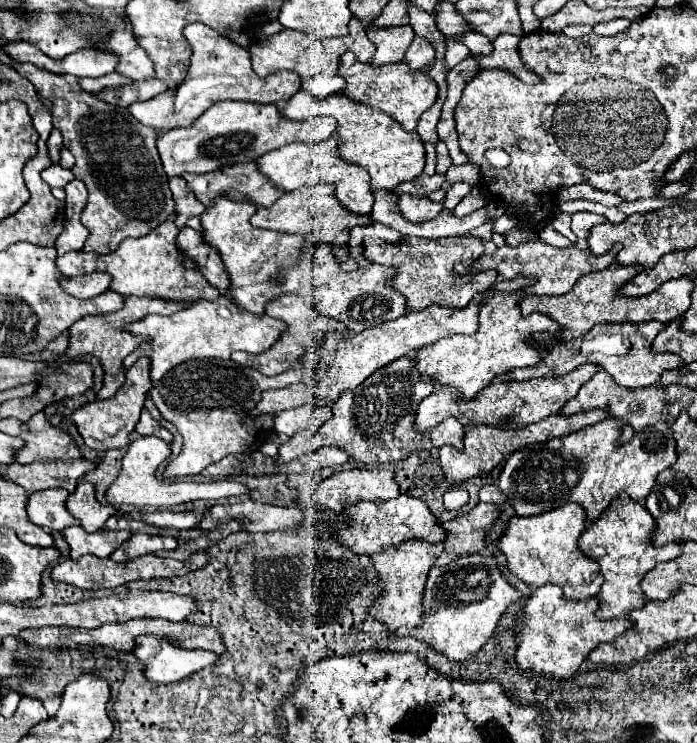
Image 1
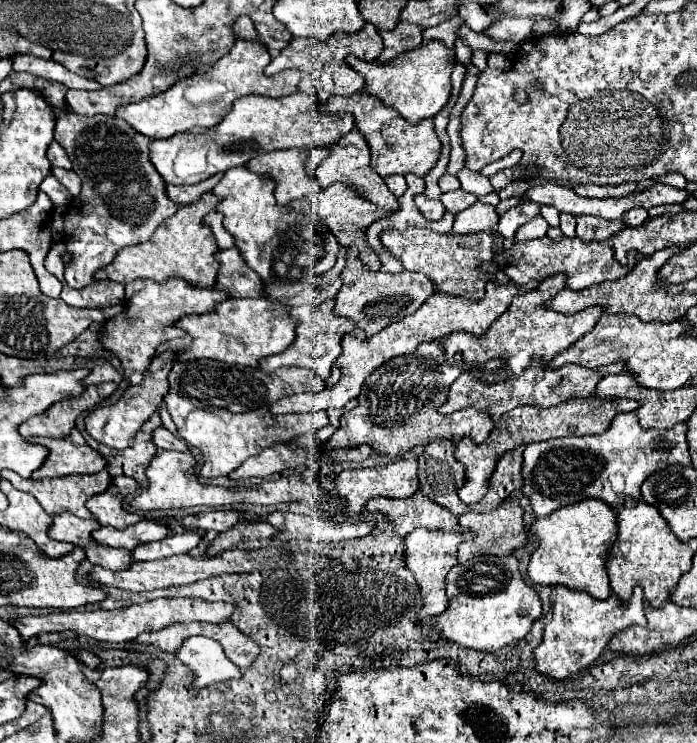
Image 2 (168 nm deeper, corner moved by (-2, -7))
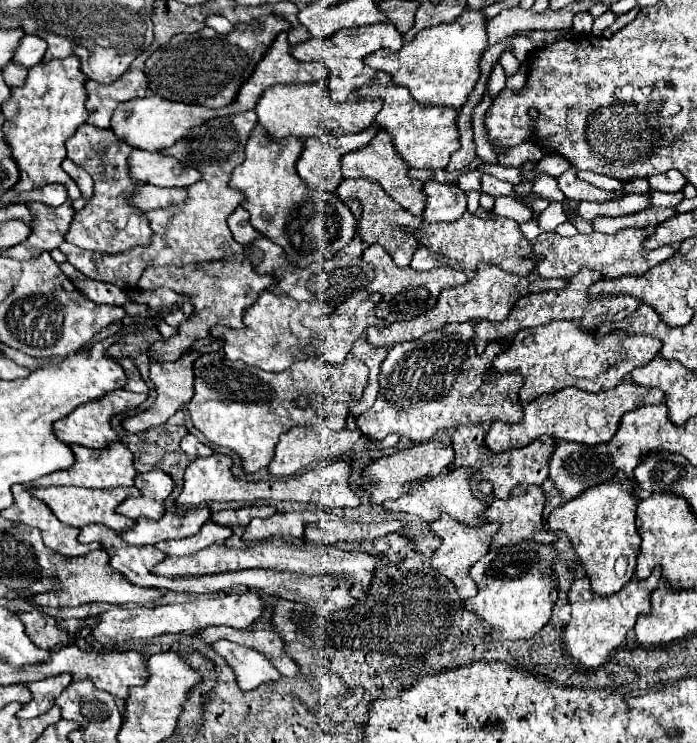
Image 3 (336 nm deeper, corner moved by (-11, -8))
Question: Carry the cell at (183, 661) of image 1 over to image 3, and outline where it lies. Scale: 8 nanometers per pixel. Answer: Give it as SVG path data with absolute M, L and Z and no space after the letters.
M217 640L213 648L231 664L241 690L253 690L261 684L283 680L283 674L271 664L271 660L255 648L245 648L227 640Z

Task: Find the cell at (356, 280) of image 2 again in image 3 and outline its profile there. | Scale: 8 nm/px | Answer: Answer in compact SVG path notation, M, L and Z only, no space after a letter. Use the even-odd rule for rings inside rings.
M371 244L365 250L363 260L365 262L377 262L377 276L367 286L367 290L383 294L383 304L377 306L377 316L385 318L387 324L393 324L393 322L399 322L399 320L411 320L411 318L431 310L443 288L453 288L453 286L459 286L459 284L471 280L469 274L453 270L453 268L433 268L433 270L427 270L427 272L419 272L419 270L413 270L409 266L401 268L393 262L389 252L379 244ZM385 302L389 304L389 308L385 308Z

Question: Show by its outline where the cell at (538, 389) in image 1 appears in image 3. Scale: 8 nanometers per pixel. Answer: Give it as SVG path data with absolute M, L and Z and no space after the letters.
M553 320L545 326L525 328L511 338L507 352L495 358L497 374L519 372L525 376L525 384L519 398L535 400L541 394L557 392L565 386L577 386L587 392L611 390L627 378L635 368L641 368L655 360L661 350L661 340L651 336L629 336L623 330L595 338L595 332L585 328L581 320Z

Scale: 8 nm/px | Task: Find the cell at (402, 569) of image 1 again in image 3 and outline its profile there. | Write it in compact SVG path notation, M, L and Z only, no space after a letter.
M443 514L439 520L431 522L431 530L437 536L441 536L441 540L443 540L441 548L433 556L433 568L457 586L457 592L459 592L461 600L467 600L467 598L475 596L477 588L475 588L475 582L469 576L469 568L489 552L491 540L499 530L499 522L491 522L491 524L485 524L485 526L467 526L459 520L453 520L451 516Z

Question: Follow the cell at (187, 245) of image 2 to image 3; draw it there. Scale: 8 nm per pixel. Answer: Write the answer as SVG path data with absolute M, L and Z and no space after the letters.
M255 112L217 116L203 122L197 128L191 128L191 132L175 146L159 150L161 154L173 156L185 166L199 170L203 176L199 182L185 188L187 200L183 204L145 212L149 226L153 230L151 244L137 246L121 254L109 254L109 252L81 250L69 242L63 242L59 250L67 254L67 262L73 264L79 272L83 272L91 280L107 282L119 286L121 290L133 290L137 288L137 280L141 272L149 266L167 266L167 264L183 266L191 262L193 264L209 262L209 260L219 260L219 258L229 258L233 254L239 254L243 246L233 240L231 230L227 226L227 218L245 200L245 194L229 186L229 176L233 168L245 160L245 144L255 124L257 124Z

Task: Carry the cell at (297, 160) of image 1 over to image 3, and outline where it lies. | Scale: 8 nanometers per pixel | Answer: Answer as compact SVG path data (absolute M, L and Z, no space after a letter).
M381 130L367 148L361 148L359 152L349 152L347 156L343 156L343 178L365 178L365 180L377 182L405 210L409 210L413 216L421 216L427 204L427 194L423 192L423 182L409 178L407 172L409 172L407 162L399 158L399 152L395 150L393 140L385 130Z

